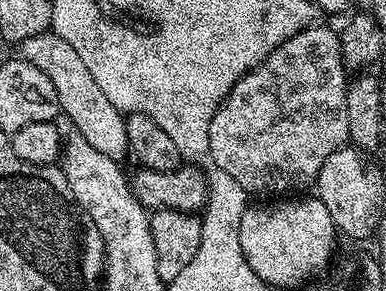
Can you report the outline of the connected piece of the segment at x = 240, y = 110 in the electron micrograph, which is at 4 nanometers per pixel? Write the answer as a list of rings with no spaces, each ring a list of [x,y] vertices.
[[[321,25],[308,26],[308,28],[301,30],[295,36],[283,40],[283,44],[279,44],[279,48],[275,48],[275,52],[268,54],[254,70],[244,74],[233,85],[231,92],[221,101],[221,106],[211,120],[208,157],[211,159],[212,165],[218,166],[223,172],[227,172],[227,176],[231,176],[231,180],[243,184],[243,188],[250,196],[257,196],[257,194],[265,194],[261,196],[285,196],[290,192],[308,191],[305,189],[308,186],[310,189],[317,181],[319,168],[323,168],[323,160],[327,160],[327,156],[331,156],[331,152],[335,152],[349,142],[349,129],[347,128],[347,77],[345,78],[347,67],[341,51],[341,39],[336,29],[332,30],[329,26]]]

